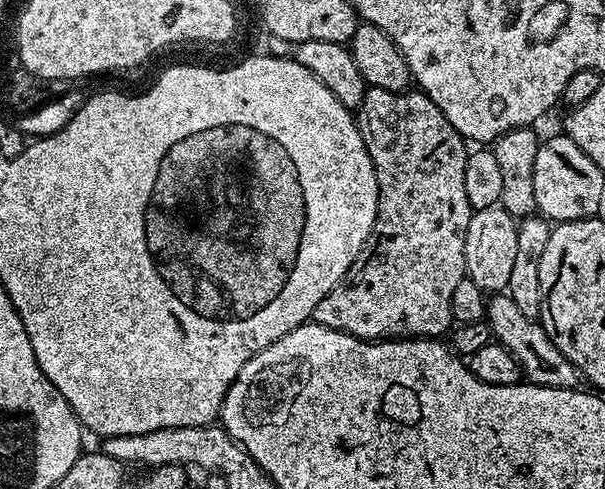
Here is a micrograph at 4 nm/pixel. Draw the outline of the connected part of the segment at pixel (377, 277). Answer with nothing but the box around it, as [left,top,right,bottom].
[312,86,472,342]

